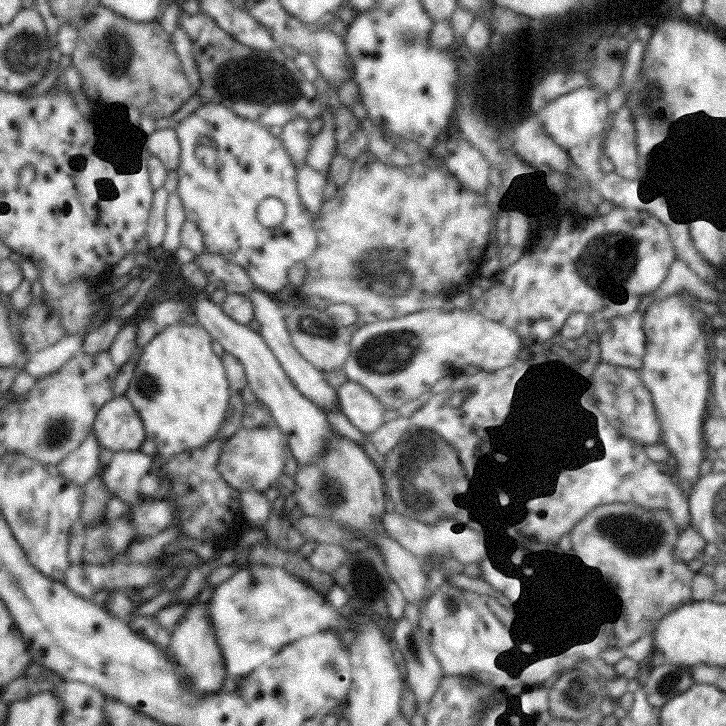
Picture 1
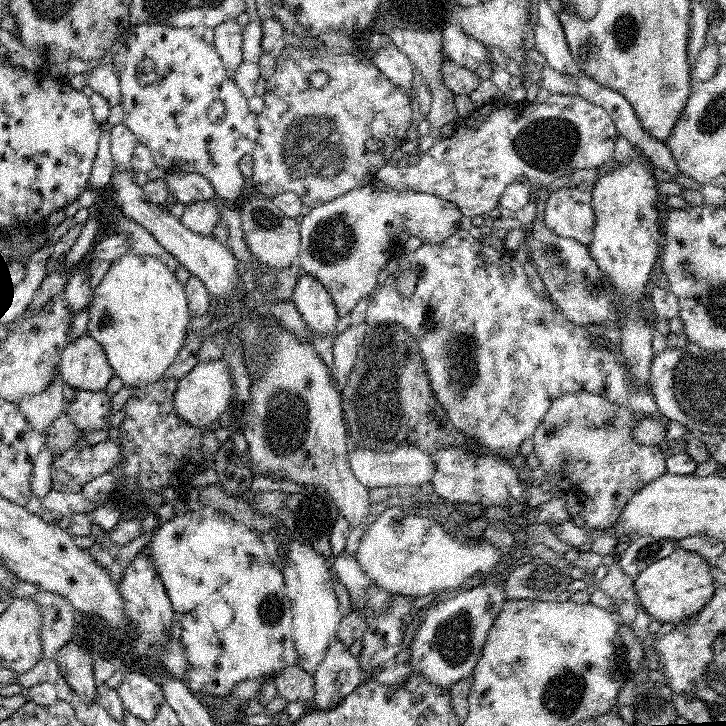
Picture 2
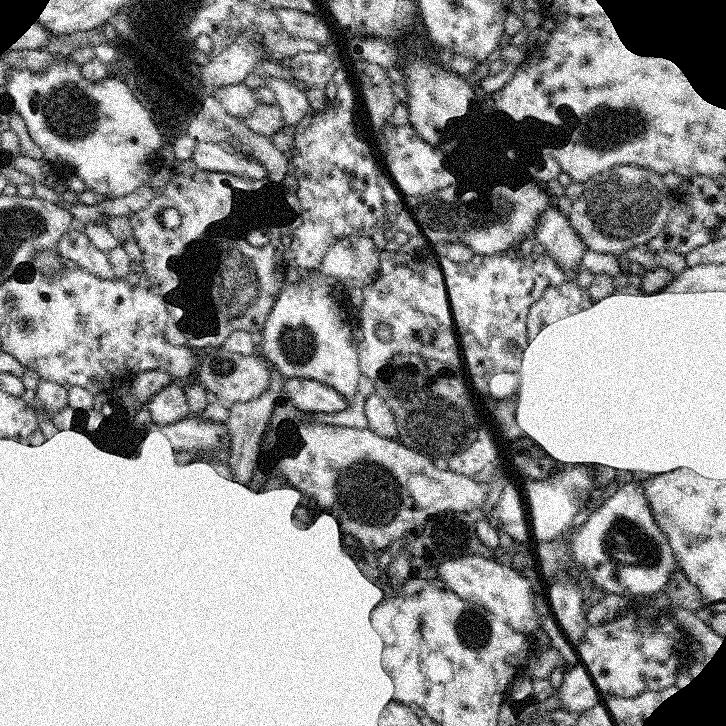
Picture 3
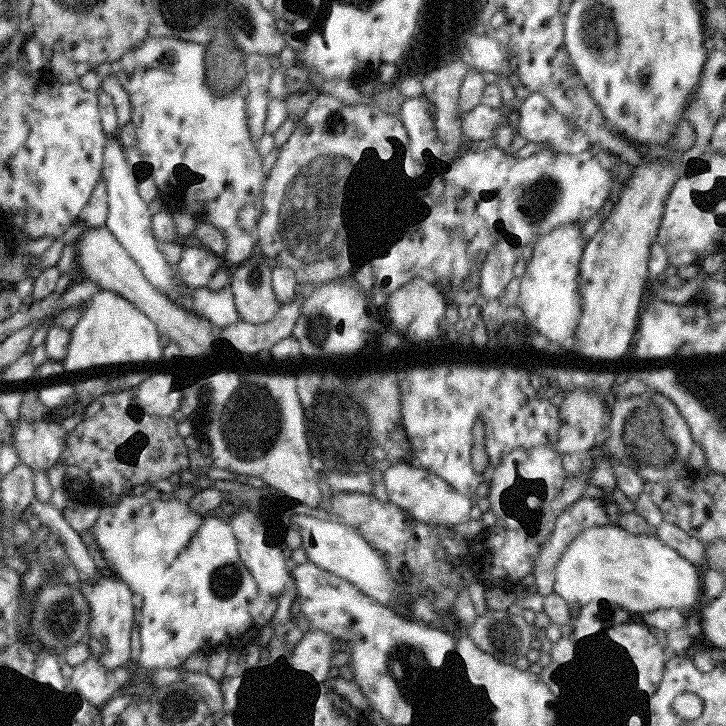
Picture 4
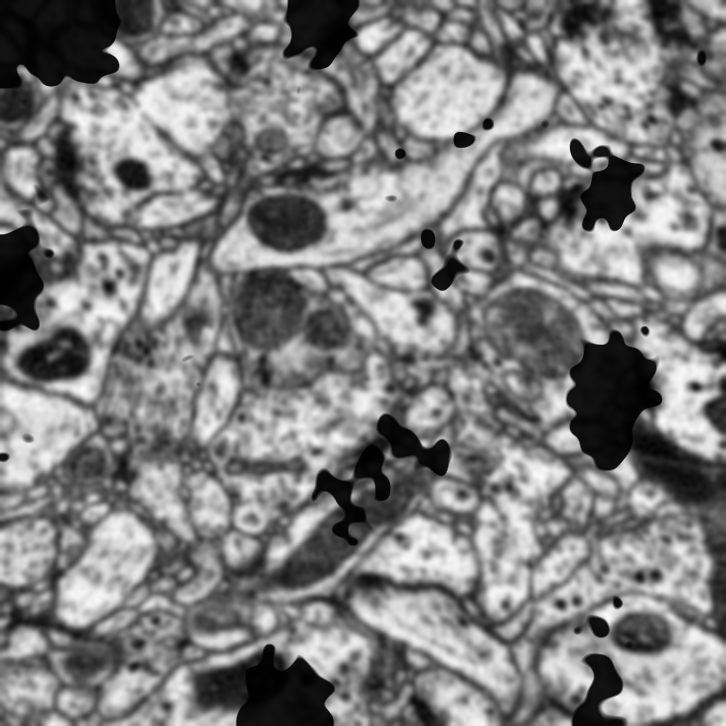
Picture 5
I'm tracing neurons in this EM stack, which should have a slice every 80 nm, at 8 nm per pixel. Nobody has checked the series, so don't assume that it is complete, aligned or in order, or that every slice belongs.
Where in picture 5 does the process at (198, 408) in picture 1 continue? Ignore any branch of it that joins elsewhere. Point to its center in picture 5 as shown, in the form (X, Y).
(451, 91)

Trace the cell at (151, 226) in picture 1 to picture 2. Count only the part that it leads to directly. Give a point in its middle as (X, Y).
(102, 174)

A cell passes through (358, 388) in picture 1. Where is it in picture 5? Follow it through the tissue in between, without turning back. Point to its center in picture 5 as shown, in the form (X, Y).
(407, 273)

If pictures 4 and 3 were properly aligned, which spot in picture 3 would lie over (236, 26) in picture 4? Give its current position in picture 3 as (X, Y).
(25, 234)

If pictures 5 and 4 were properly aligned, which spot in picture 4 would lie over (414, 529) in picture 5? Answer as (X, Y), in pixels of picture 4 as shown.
(530, 300)

